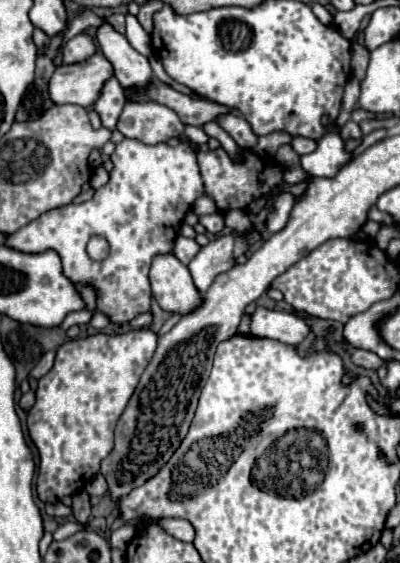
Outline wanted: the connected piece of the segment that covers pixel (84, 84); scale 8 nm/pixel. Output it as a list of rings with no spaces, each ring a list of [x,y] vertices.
[[[100,51],[82,63],[56,67],[48,81],[50,101],[54,105],[94,105],[104,81],[112,73],[112,65]]]

